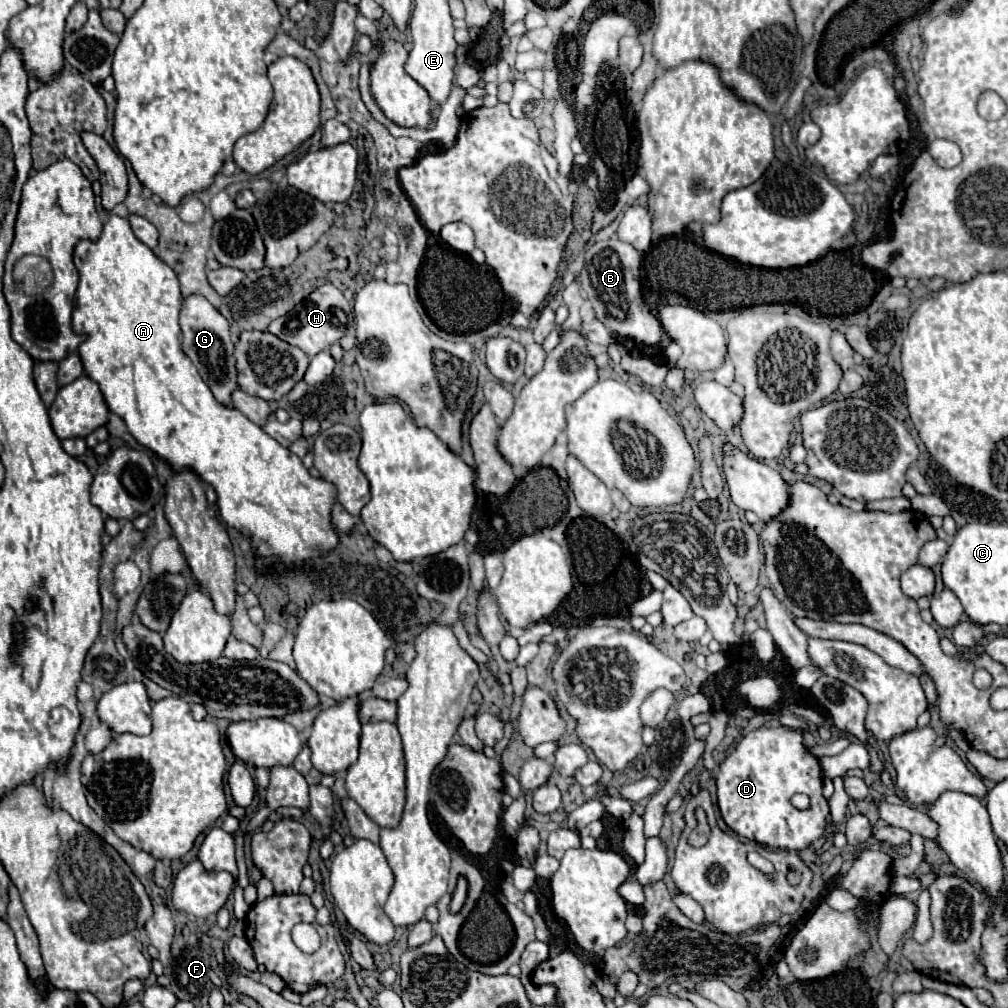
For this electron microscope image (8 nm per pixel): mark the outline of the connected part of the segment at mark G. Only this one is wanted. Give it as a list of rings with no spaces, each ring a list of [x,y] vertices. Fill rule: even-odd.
[[[190,295],[182,301],[180,313],[180,329],[182,329],[182,349],[196,365],[200,377],[210,387],[212,395],[222,405],[232,405],[232,391],[238,389],[238,371],[236,371],[236,357],[234,357],[234,343],[230,339],[230,325],[228,321],[202,297]]]

